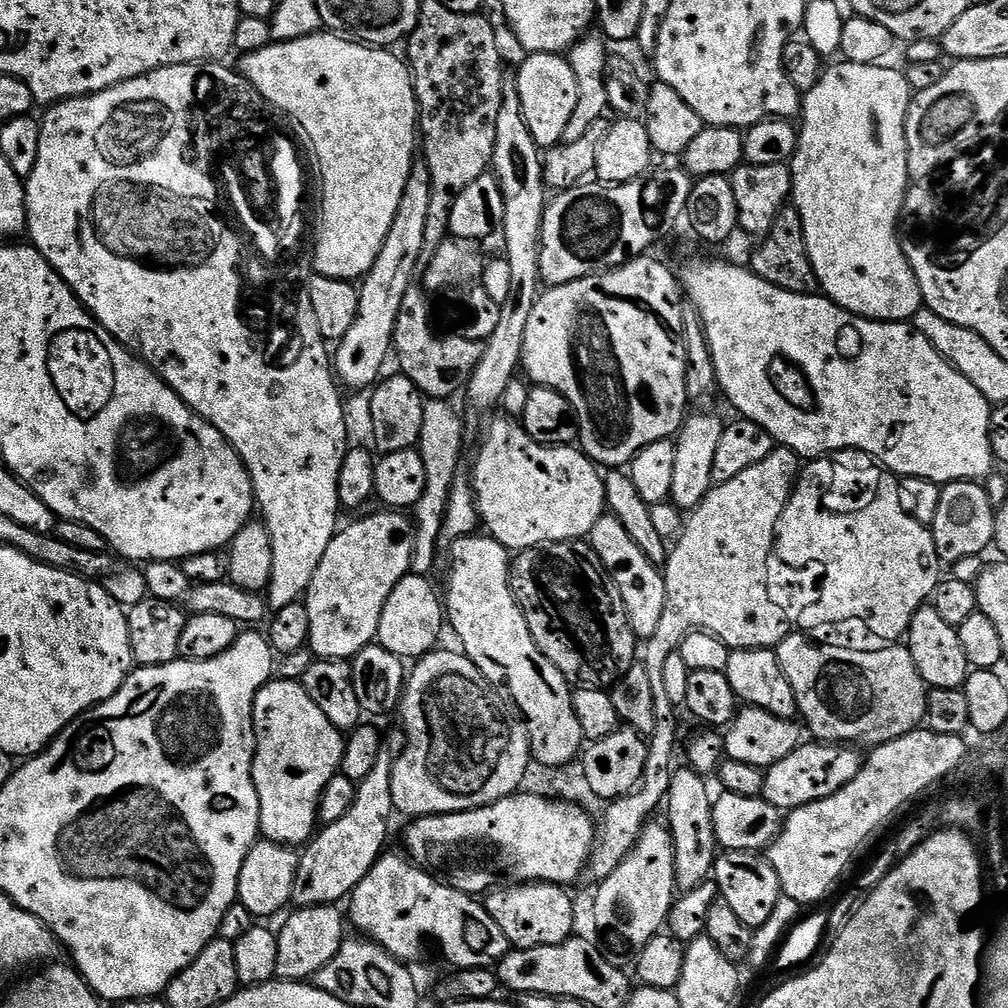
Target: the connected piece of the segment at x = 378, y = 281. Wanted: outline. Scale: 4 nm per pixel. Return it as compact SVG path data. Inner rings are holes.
M420 158L413 163L410 178L406 178L406 190L402 190L402 202L398 202L398 214L394 214L394 226L390 226L390 234L386 234L386 242L382 242L382 250L374 262L374 266L363 277L359 285L360 301L358 302L358 318L354 318L354 326L346 330L346 334L338 341L334 352L334 372L341 385L349 384L350 389L371 389L381 379L380 371L384 368L384 359L389 359L392 352L392 335L396 319L402 306L402 298L406 298L406 290L413 287L412 275L421 267L420 255L426 252L426 218L430 215L430 166L426 166L424 159Z

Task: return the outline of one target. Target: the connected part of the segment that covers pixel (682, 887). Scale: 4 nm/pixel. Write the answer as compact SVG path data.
M690 766L677 767L672 773L666 801L667 827L672 834L676 887L680 892L694 890L703 880L713 875L718 855L714 818L712 817L713 793L708 793L709 781L699 776Z

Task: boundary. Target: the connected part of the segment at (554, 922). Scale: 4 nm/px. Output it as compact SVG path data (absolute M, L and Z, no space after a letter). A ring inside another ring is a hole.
M513 884L487 893L483 905L512 948L558 946L573 939L576 928L576 908L564 892L558 884Z

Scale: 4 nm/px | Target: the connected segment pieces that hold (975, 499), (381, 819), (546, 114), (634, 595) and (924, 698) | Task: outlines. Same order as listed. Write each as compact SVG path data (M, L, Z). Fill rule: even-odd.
M955 480L943 485L938 498L938 510L934 510L930 525L934 550L938 550L941 565L951 566L962 562L962 558L984 556L987 548L993 547L995 525L996 509L992 507L983 483L975 480Z
M396 726L389 736L387 733L381 739L378 762L374 762L374 770L370 770L370 774L366 774L366 778L357 783L354 806L350 806L350 811L338 822L323 825L299 853L300 865L294 878L296 908L339 905L339 900L347 901L358 882L362 882L362 878L370 874L370 870L385 851L388 827L391 826L392 816L396 812L392 775L396 758L403 748L404 729Z
M533 52L520 62L520 73L515 73L514 79L522 98L526 126L530 126L530 134L541 150L553 148L563 141L566 125L578 106L578 78L574 78L574 70L567 59L555 52Z
M615 514L601 516L600 521L592 527L590 543L622 594L622 602L626 606L626 614L630 618L630 626L637 641L646 642L654 634L654 630L658 630L662 610L666 610L666 582L663 571L654 562L650 562L650 558L646 558L642 550L638 550L638 542L630 538L626 526L618 522Z
M796 634L776 645L776 657L794 690L796 711L802 720L804 716L807 731L813 732L817 741L875 746L902 738L925 723L929 689L914 666L914 658L904 646L878 647L882 648L863 652L860 648L815 644Z

